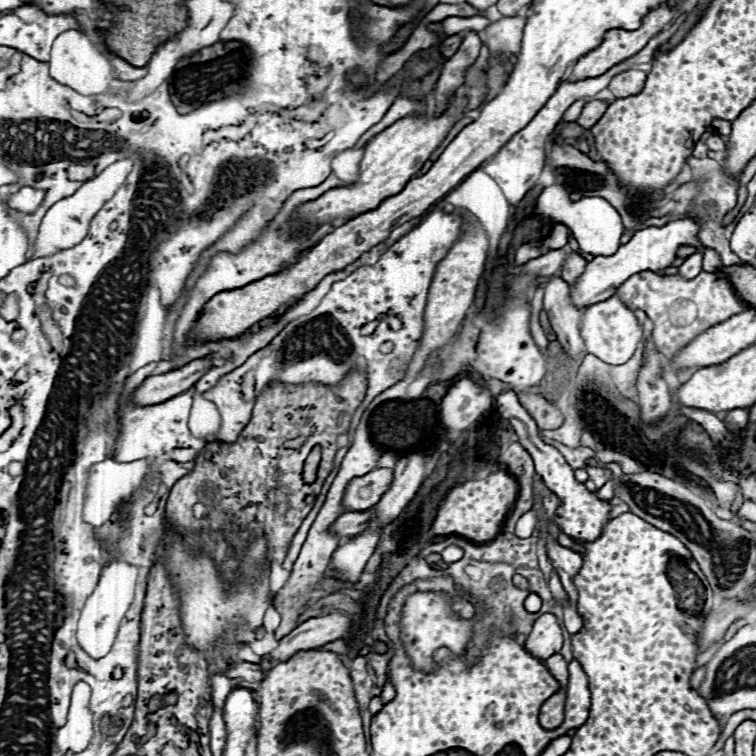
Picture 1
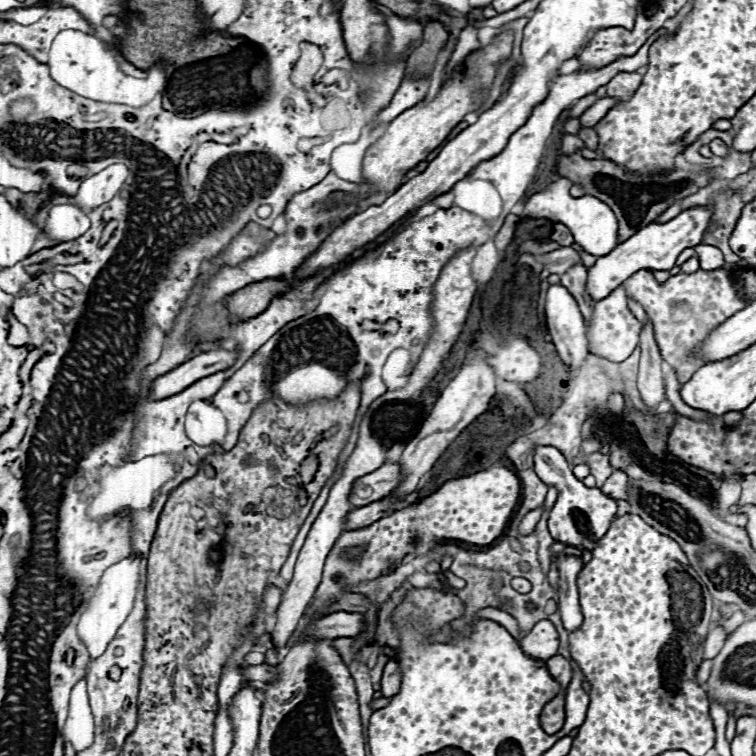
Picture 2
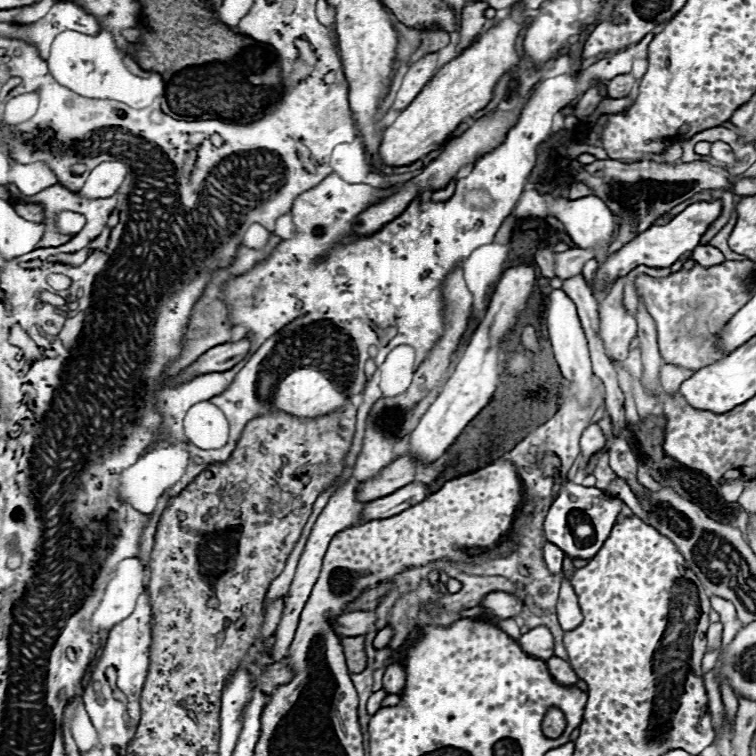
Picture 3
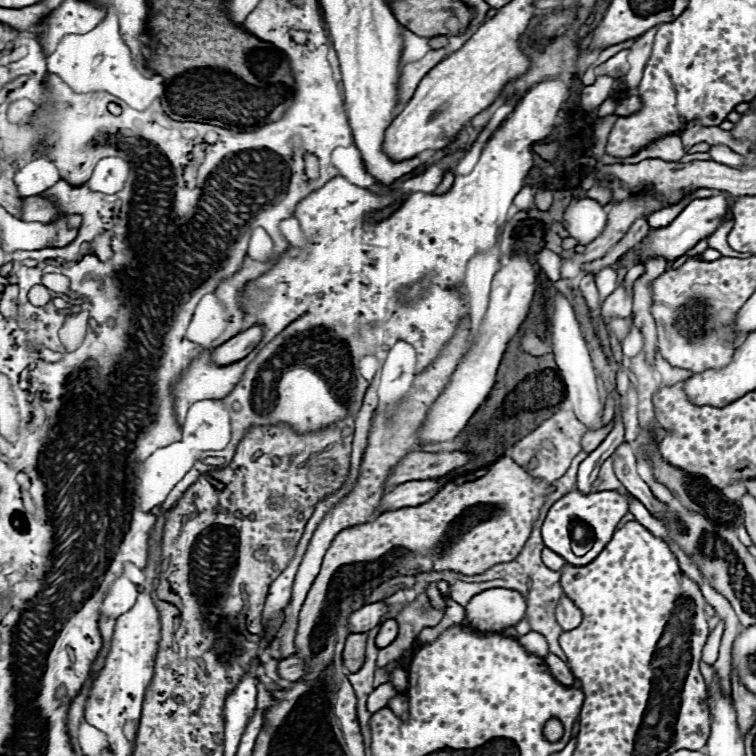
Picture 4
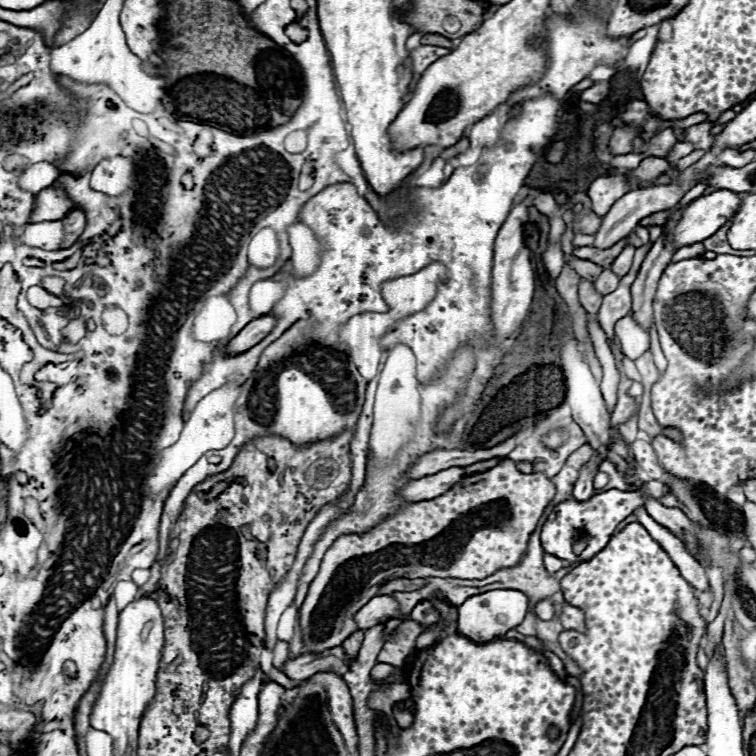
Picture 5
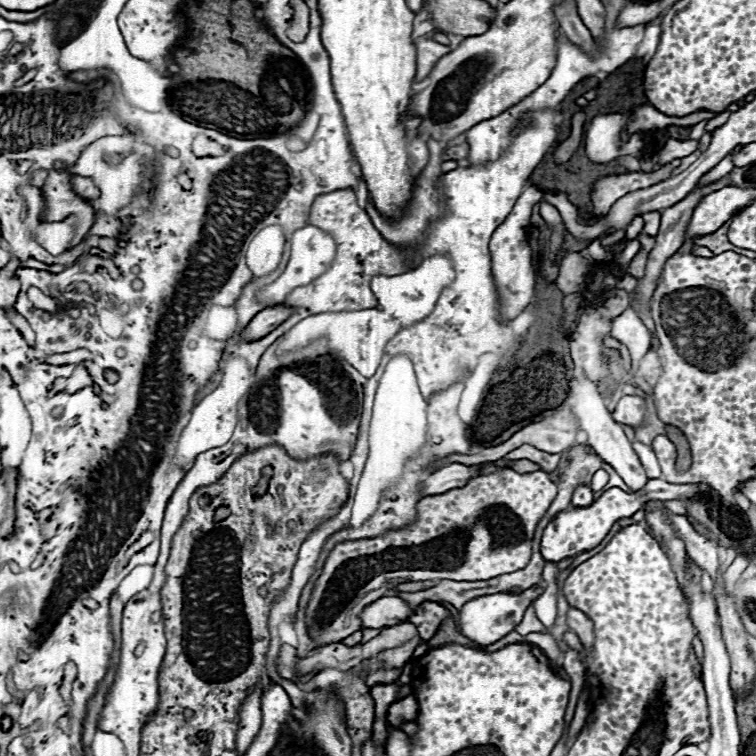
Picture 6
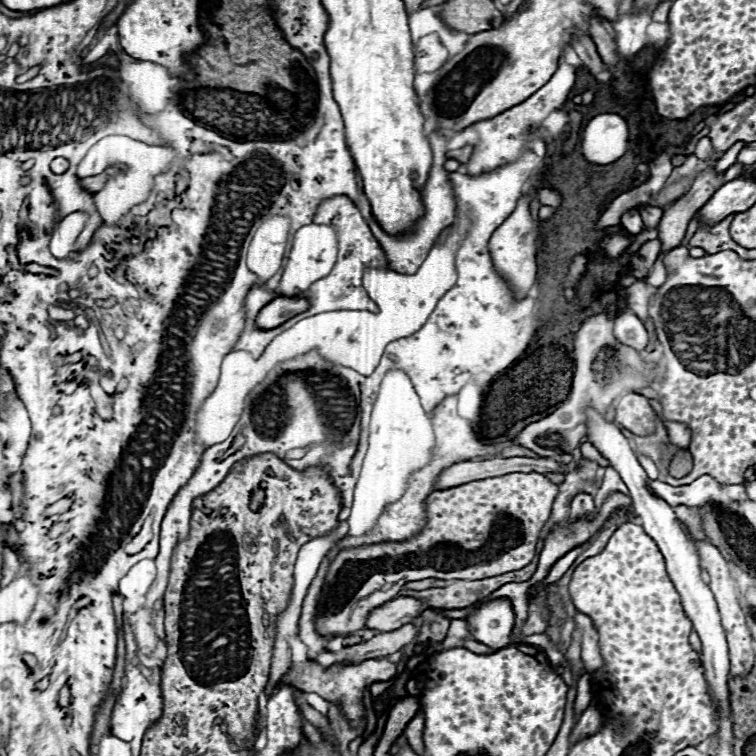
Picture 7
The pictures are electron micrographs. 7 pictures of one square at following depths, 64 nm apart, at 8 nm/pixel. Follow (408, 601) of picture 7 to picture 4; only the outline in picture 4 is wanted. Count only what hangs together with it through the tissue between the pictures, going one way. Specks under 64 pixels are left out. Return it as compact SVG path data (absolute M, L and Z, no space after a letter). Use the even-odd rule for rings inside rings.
M374 602L374 604L368 604L368 606L360 608L360 610L356 610L348 618L350 634L362 634L362 632L368 632L374 626L378 626L382 622L386 610L388 608L384 606L384 602Z

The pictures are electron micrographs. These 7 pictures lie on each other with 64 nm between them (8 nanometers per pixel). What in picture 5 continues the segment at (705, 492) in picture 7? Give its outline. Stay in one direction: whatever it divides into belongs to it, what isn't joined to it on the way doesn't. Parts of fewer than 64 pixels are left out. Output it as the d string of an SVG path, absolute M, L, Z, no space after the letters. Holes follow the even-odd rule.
M652 480L652 482L648 482L644 486L644 492L650 494L650 496L654 496L654 498L660 498L664 492L670 492L670 488L664 482L660 482L660 480ZM606 490L602 494L590 496L588 500L580 502L576 498L568 498L554 506L554 510L548 514L544 526L542 526L542 546L544 552L558 556L562 560L568 560L572 564L588 562L598 554L608 540L612 538L616 526L632 514L638 506L644 506L644 494L642 492L620 492L620 490Z

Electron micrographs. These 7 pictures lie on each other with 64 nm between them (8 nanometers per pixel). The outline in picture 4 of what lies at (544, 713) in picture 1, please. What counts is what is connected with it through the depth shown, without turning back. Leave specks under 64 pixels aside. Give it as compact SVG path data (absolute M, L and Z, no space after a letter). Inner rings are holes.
M548 654L548 656L544 658L544 662L548 664L552 676L554 676L558 682L568 684L568 686L574 684L574 674L572 674L572 670L568 668L568 664L566 664L564 660L560 660L560 658L554 656L554 654ZM550 718L544 726L544 736L550 740L550 742L558 742L562 738L562 732L564 732L564 726L558 718Z

